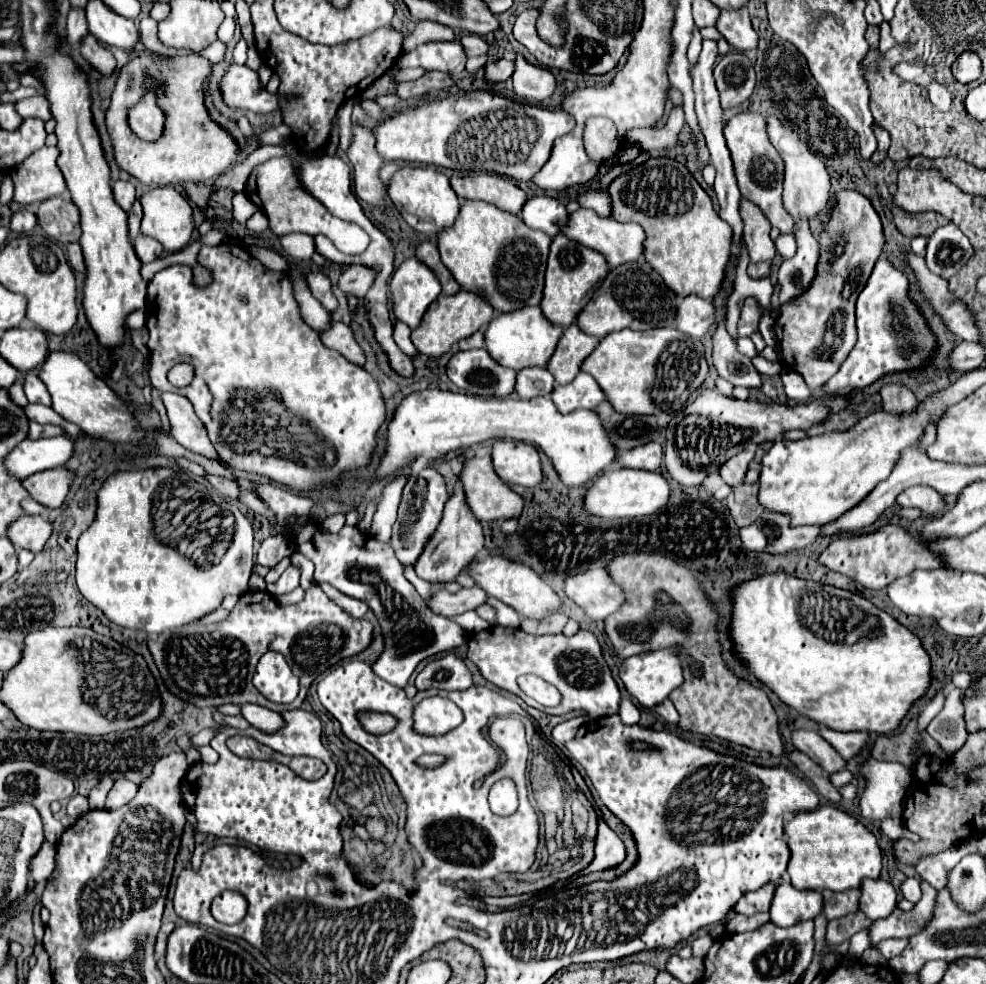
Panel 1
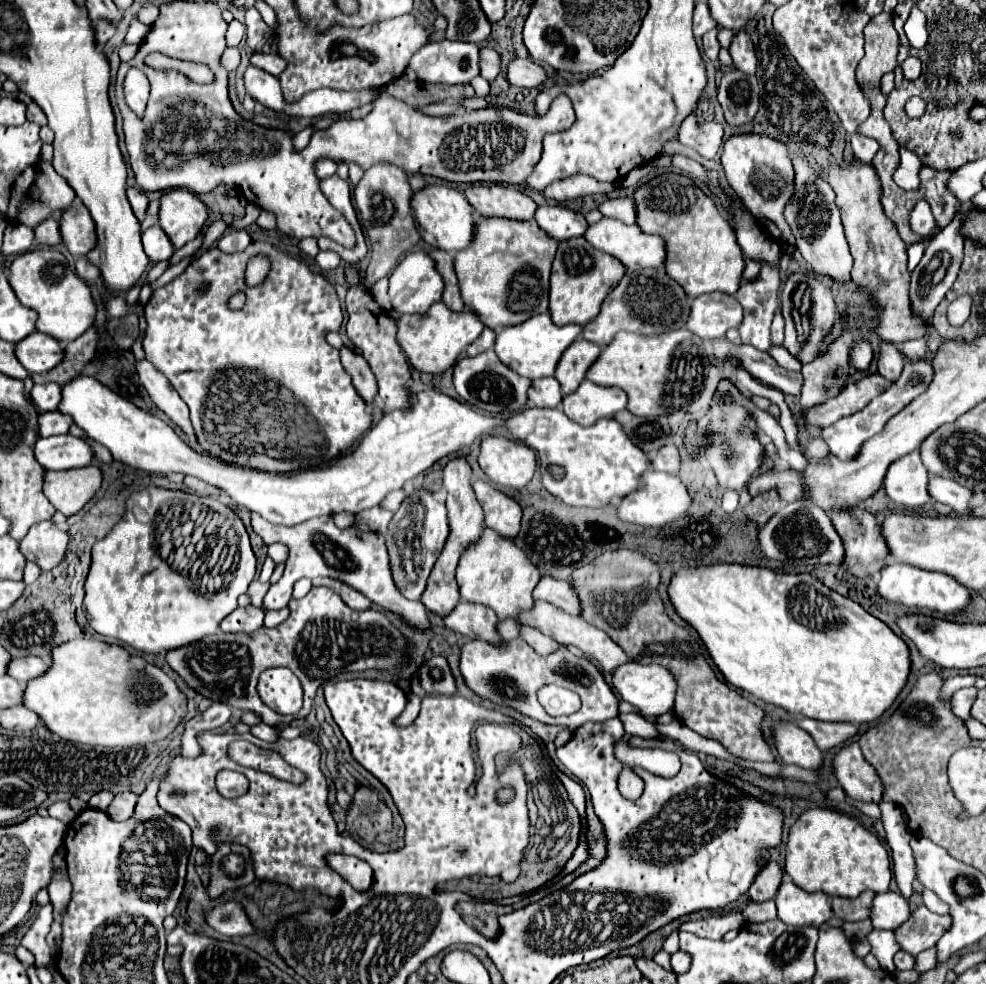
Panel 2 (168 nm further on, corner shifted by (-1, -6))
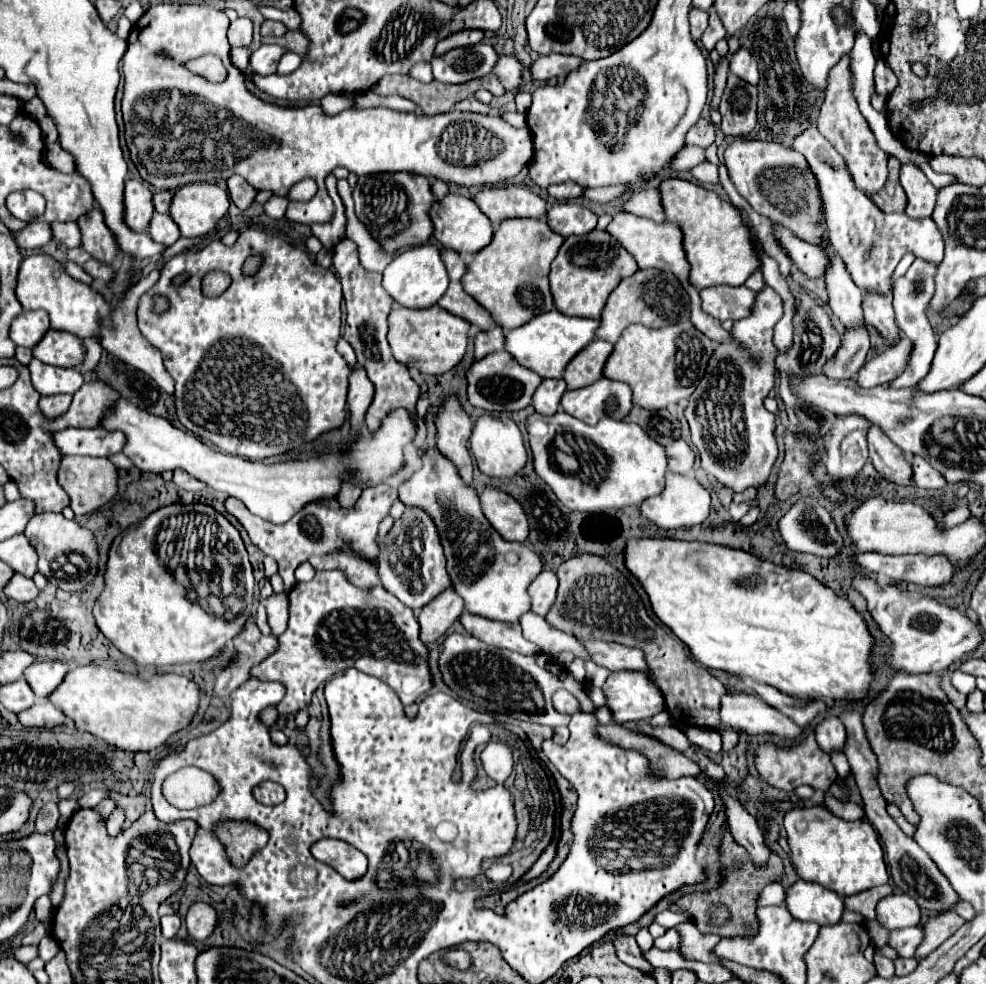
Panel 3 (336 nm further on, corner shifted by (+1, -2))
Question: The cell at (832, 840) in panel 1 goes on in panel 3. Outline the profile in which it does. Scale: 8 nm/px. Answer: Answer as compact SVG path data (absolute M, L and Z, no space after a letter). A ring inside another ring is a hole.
M823 806L793 808L785 814L785 830L791 846L791 862L799 878L821 884L840 896L851 896L887 884L889 872L883 848L875 828L867 820L847 822L833 816Z

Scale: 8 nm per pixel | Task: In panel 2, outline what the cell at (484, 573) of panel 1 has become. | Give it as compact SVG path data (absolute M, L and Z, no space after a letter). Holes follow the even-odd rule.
M535 600L535 606L531 610L519 614L519 620L525 622L525 624L529 624L531 628L537 628L539 632L547 634L549 638L553 638L559 644L565 644L565 646L567 644L575 644L575 646L579 646L589 658L597 660L603 666L603 670L607 670L607 672L611 672L617 666L629 662L627 654L607 634L603 634L599 628L587 624L581 616L571 616L571 614L563 612L561 608L555 608L553 604L547 604L545 600Z

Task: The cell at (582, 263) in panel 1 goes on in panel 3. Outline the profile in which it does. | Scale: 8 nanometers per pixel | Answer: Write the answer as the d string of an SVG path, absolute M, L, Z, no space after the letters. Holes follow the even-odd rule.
M593 230L585 236L569 236L559 248L549 274L555 308L565 316L599 318L613 288L617 288L621 280L633 276L637 270L639 266L633 256L621 244L617 244L609 232Z

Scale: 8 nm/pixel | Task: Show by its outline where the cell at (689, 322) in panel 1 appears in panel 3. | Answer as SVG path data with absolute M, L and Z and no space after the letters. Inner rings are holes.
M713 286L701 290L703 310L721 322L751 316L755 296L747 286Z

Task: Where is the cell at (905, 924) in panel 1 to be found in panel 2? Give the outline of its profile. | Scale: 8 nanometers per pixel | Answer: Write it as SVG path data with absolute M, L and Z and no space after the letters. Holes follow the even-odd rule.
M919 906L915 912L911 912L909 920L903 922L893 932L901 948L917 956L923 950L933 948L949 926L951 926L951 916L939 916L927 910L925 906Z

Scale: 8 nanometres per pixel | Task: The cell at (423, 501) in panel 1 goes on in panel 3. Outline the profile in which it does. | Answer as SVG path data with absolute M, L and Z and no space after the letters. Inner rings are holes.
M419 508L405 510L379 546L379 578L385 590L395 594L405 606L419 612L433 598L451 586L445 570L445 556L433 520Z

